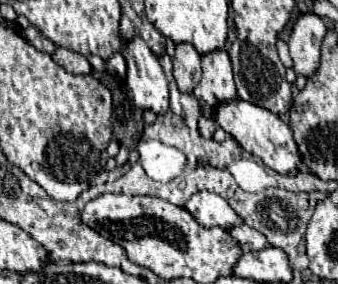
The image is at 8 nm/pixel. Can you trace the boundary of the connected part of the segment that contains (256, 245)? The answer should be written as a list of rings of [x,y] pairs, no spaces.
[[[241,223],[239,227],[231,227],[229,231],[231,235],[235,235],[235,239],[239,239],[239,245],[243,247],[243,251],[261,251],[267,247],[265,235],[261,235],[259,231],[255,231],[245,223]]]

